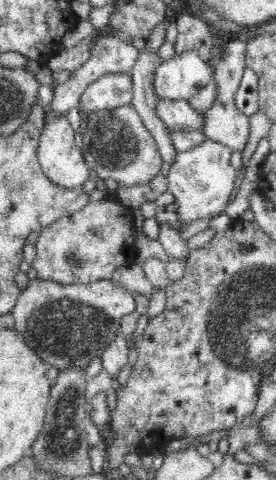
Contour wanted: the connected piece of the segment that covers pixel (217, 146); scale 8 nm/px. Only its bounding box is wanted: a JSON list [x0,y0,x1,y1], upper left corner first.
[166,138,236,226]

